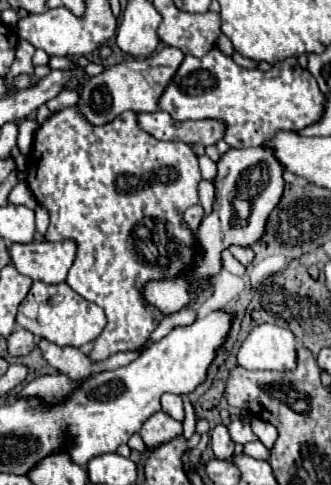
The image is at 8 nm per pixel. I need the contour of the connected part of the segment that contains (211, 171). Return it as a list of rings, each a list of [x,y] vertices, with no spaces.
[[[209,156],[199,158],[199,168],[201,168],[201,174],[205,180],[213,180],[217,174],[217,164]]]

